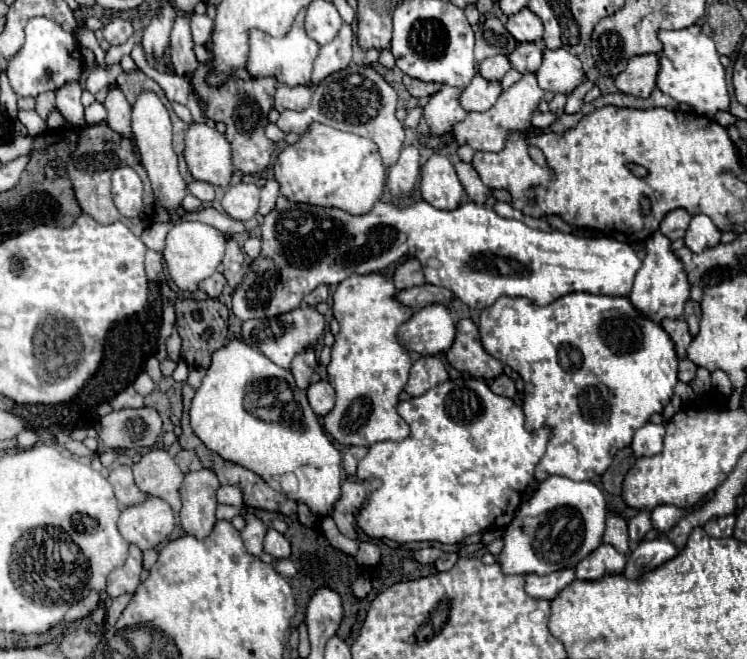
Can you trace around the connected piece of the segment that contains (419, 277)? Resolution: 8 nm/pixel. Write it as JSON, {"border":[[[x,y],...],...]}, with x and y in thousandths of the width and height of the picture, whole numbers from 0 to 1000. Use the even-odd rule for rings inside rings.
{"border":[[[544,393],[541,399],[535,399],[525,417],[530,439],[546,439],[554,432],[565,432],[568,417],[565,417],[565,402],[560,399],[560,393]]]}

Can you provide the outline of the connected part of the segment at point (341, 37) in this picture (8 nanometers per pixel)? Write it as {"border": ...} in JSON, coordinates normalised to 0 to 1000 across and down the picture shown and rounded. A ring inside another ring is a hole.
{"border":[[[461,35],[458,44],[452,47],[452,53],[442,65],[428,71],[428,80],[426,80],[423,96],[420,96],[420,111],[418,111],[420,129],[426,123],[431,123],[436,114],[450,111],[455,105],[463,105],[469,99],[471,65],[474,65],[471,41],[466,35]]]}

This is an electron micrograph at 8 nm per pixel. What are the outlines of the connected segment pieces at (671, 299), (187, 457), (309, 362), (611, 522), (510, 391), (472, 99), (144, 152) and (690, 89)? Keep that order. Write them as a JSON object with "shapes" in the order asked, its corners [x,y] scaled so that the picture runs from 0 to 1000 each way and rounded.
{"shapes":[[[[878,351],[867,366],[865,366],[865,390],[859,393],[859,405],[851,414],[849,436],[843,445],[843,457],[849,466],[870,481],[873,487],[884,490],[886,484],[908,484],[916,472],[916,460],[924,451],[924,426],[921,426],[921,411],[916,399],[908,393],[908,387],[900,378],[900,366]]],[[[241,684],[241,687],[233,693],[233,700],[236,700],[236,706],[238,706],[244,715],[262,715],[262,712],[270,709],[268,700],[265,700],[265,693],[262,693],[257,684]]],[[[412,530],[412,533],[407,533],[404,539],[399,539],[399,542],[391,548],[388,563],[391,563],[394,575],[396,575],[399,590],[410,593],[410,587],[415,584],[415,572],[418,572],[418,566],[423,563],[423,542],[420,542],[420,533]]],[[[814,781],[814,788],[811,788],[811,806],[809,806],[809,824],[819,827],[833,842],[841,842],[843,839],[838,800],[841,800],[841,794],[833,785]]],[[[669,569],[667,575],[661,575],[661,581],[656,584],[656,590],[664,596],[664,599],[672,599],[672,602],[688,602],[691,599],[691,587],[688,587],[688,578],[680,575],[677,569]]],[[[637,114],[632,126],[621,135],[616,153],[624,168],[653,168],[664,156],[669,141],[672,141],[669,123],[653,123],[645,120],[645,114]]],[[[187,141],[182,147],[182,156],[177,162],[177,199],[182,208],[190,250],[195,253],[198,269],[203,275],[209,311],[217,311],[225,320],[241,317],[241,308],[249,296],[249,275],[238,259],[238,235],[230,226],[230,190],[225,165],[220,162],[220,156],[209,141]]],[[[924,44],[910,47],[881,47],[881,59],[886,65],[884,108],[878,117],[878,132],[897,144],[908,156],[918,156],[932,165],[932,171],[956,178],[959,168],[972,168],[977,159],[969,102],[959,80],[956,62],[942,50],[926,50]]]]}

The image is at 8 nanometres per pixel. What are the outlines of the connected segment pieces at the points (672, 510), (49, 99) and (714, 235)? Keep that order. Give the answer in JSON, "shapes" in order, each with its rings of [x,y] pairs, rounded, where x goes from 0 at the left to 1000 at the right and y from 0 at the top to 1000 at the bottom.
{"shapes":[[[[886,766],[886,769],[878,769],[873,775],[873,794],[876,800],[884,806],[884,812],[892,812],[897,806],[897,800],[916,781],[918,775],[916,772],[908,772],[908,769],[897,769],[897,766]]],[[[62,138],[62,141],[56,141],[56,144],[48,147],[48,171],[56,181],[64,178],[64,171],[70,168],[70,162],[72,162],[72,141],[70,138]]],[[[929,326],[924,335],[924,344],[918,351],[916,369],[926,384],[937,384],[948,375],[959,375],[964,369],[964,351],[956,344],[953,332],[948,326]]]]}

